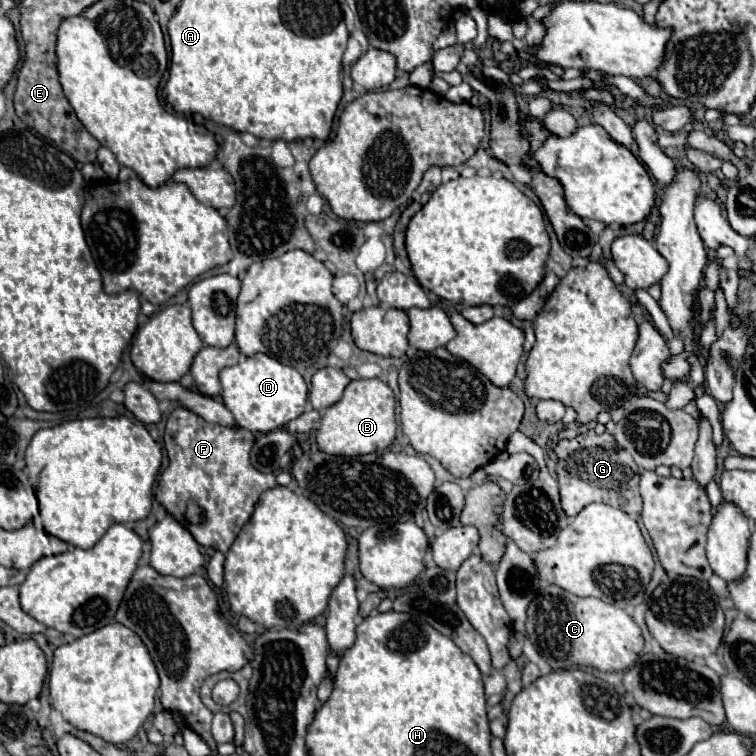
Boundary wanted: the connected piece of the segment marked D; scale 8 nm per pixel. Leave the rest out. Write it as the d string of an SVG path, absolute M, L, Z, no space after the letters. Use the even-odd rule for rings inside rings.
M254 354L242 358L236 366L224 368L220 372L222 400L226 408L234 414L240 428L250 432L268 434L272 430L284 428L290 420L298 418L308 400L308 386L300 372L292 366L284 366L266 354Z

